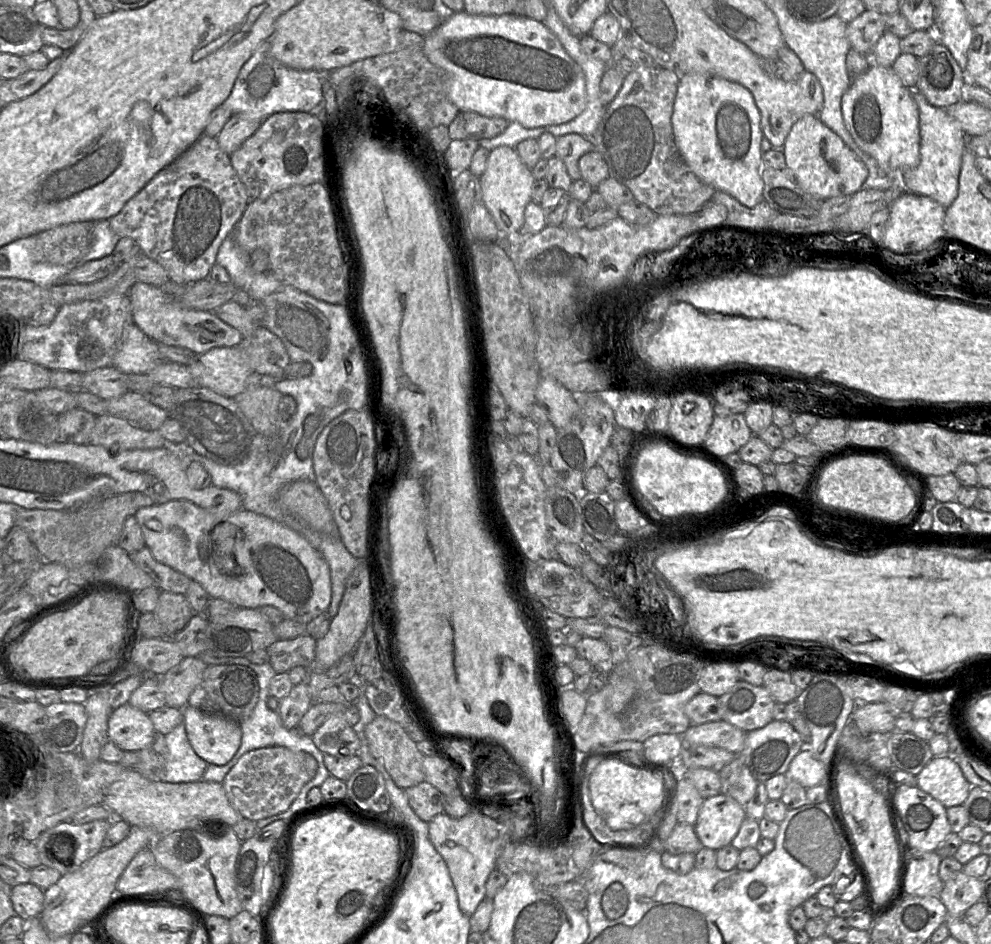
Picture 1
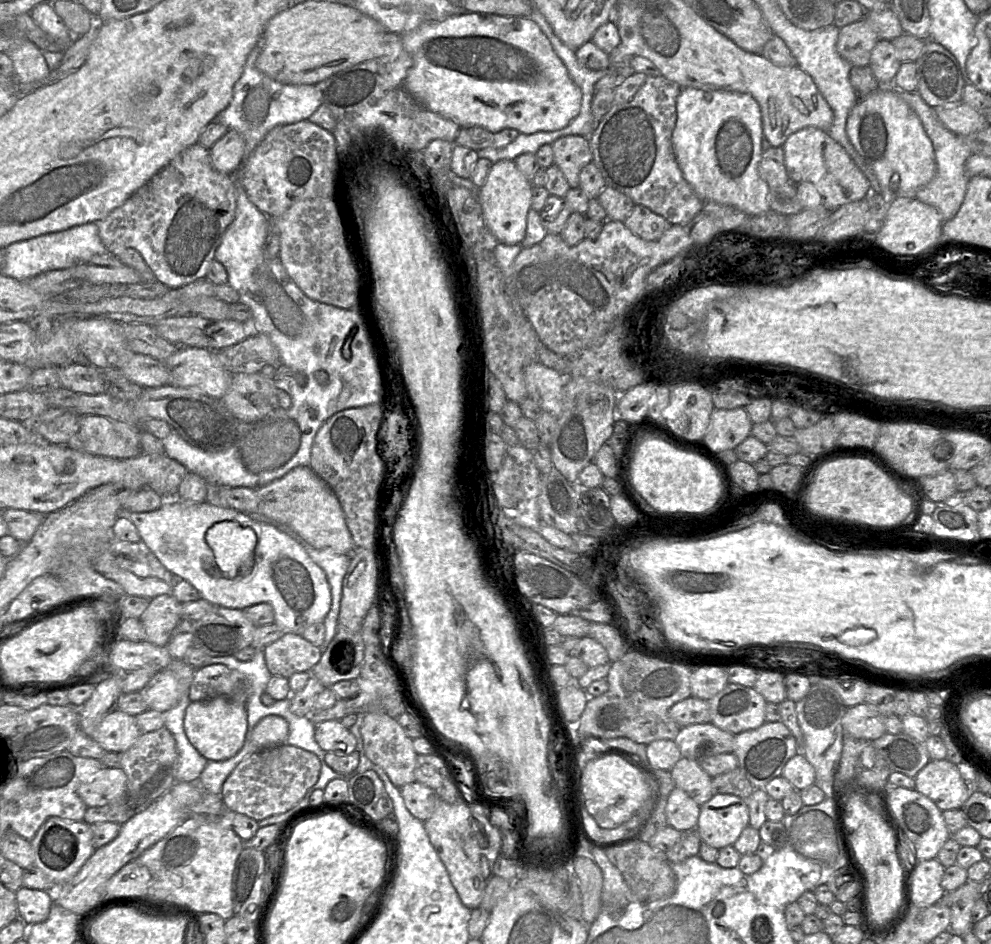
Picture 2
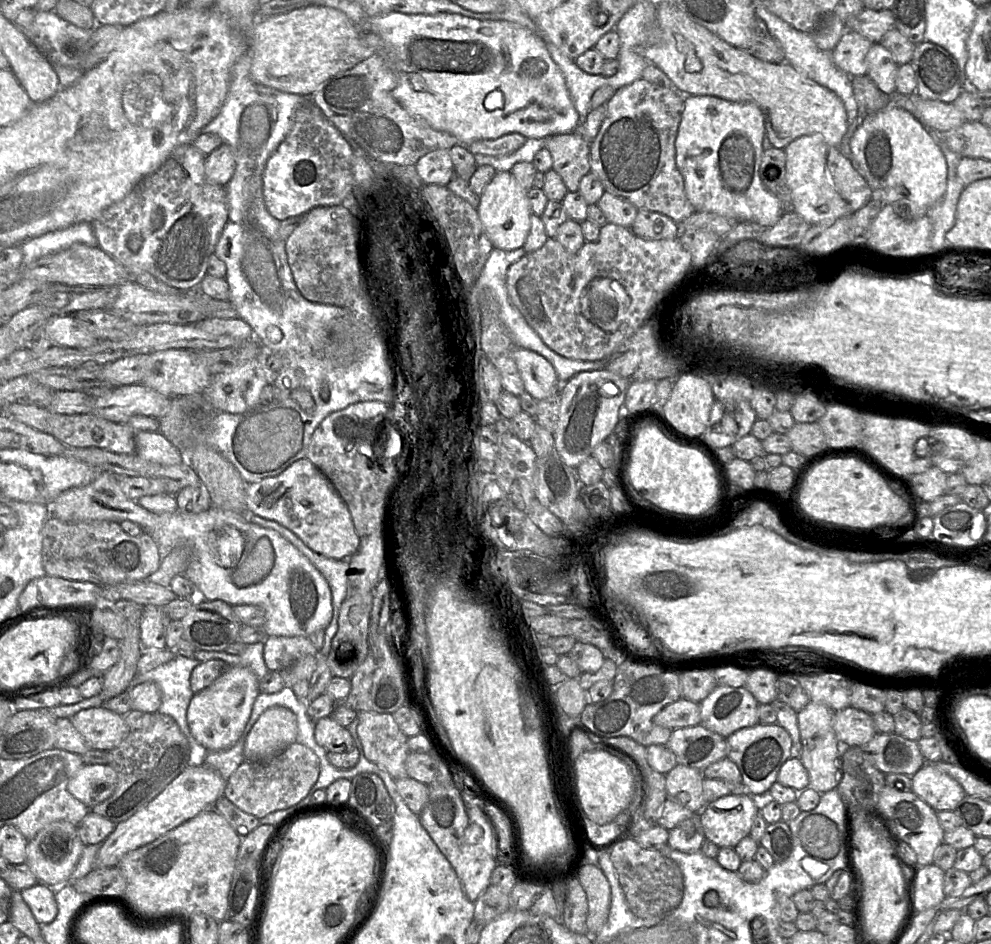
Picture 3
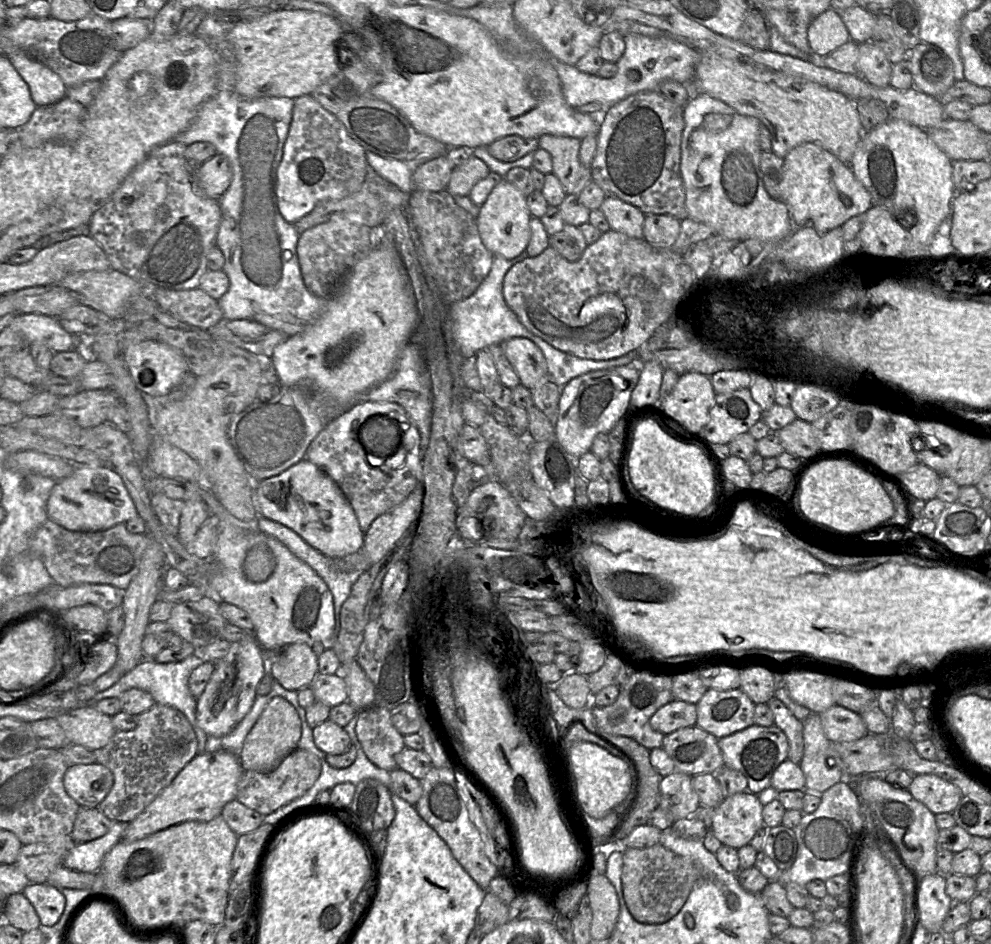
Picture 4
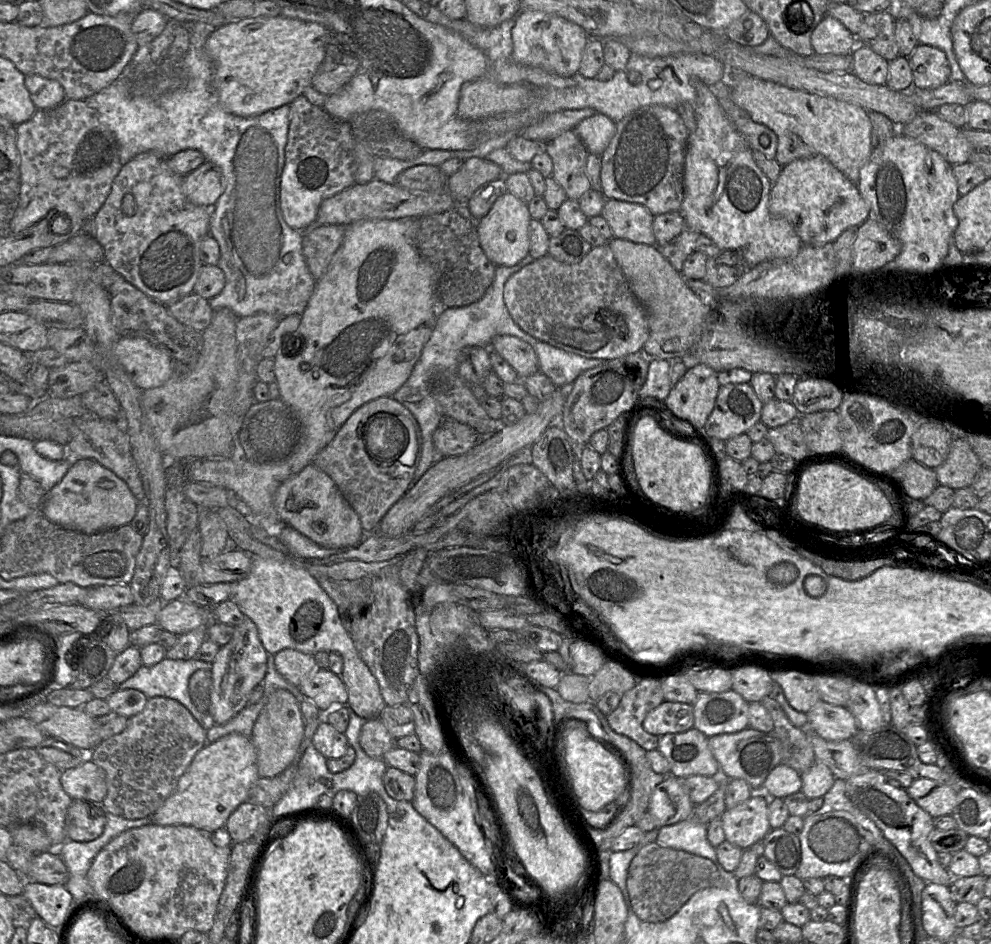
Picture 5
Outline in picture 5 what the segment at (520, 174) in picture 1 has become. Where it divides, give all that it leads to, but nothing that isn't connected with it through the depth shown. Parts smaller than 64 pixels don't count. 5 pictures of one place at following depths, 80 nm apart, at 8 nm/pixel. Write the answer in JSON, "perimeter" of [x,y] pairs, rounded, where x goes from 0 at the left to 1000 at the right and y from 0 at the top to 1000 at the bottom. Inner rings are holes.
{"perimeter":[[[513,202],[506,206],[493,225],[482,233],[481,248],[491,273],[501,282],[518,282],[534,268],[535,227],[530,214]]]}

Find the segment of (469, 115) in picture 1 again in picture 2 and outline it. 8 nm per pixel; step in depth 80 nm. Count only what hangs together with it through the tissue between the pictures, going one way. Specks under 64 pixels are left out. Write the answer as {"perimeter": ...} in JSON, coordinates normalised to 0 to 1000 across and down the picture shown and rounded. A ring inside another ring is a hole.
{"perimeter":[[[482,133],[466,135],[458,153],[480,160],[488,157],[508,157],[519,149],[524,142],[525,140],[517,136],[495,140]]]}

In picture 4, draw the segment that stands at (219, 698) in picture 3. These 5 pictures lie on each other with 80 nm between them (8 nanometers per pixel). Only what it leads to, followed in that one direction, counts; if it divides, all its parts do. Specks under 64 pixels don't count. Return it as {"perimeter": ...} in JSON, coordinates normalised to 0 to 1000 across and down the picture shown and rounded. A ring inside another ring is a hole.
{"perimeter":[[[251,668],[245,677],[233,681],[230,692],[217,701],[212,720],[198,740],[200,769],[211,780],[224,781],[232,776],[254,750],[259,738],[258,728],[266,715],[266,688]]]}

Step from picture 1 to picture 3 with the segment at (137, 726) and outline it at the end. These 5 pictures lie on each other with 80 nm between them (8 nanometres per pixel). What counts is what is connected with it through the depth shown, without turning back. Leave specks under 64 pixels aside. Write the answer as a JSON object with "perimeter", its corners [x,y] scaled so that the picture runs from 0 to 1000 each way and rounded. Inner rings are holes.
{"perimeter":[[[105,748],[83,751],[70,762],[91,792],[104,796],[118,791],[132,774],[125,758]]]}

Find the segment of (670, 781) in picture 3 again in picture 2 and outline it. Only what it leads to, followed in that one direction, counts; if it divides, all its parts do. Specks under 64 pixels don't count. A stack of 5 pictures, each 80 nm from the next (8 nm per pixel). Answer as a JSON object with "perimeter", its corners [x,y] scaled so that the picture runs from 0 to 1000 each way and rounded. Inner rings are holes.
{"perimeter":[[[687,801],[676,819],[681,834],[692,839],[705,854],[719,843],[718,823],[706,814],[704,807]]]}

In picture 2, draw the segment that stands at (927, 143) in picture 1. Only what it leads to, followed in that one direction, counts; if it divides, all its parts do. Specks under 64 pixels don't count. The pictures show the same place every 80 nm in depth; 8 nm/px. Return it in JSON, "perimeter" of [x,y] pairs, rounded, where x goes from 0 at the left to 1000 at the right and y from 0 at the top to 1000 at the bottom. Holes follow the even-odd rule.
{"perimeter":[[[909,93],[889,94],[889,95],[902,95],[902,97],[905,101],[907,101],[921,115],[921,118],[927,124],[931,132],[931,136],[933,140],[935,141],[936,145],[938,146],[940,154],[941,154],[943,173],[945,173],[945,183],[941,190],[934,197],[929,199],[924,204],[924,210],[928,212],[929,214],[936,216],[938,218],[941,218],[943,221],[946,221],[946,224],[949,226],[952,232],[952,235],[961,232],[966,227],[972,214],[975,200],[976,200],[976,196],[977,196],[977,191],[978,191],[978,188],[976,186],[975,181],[974,181],[974,173],[977,166],[981,162],[980,162],[979,157],[973,150],[972,145],[974,144],[968,144],[964,142],[963,140],[959,139],[958,137],[956,137],[947,126],[946,121],[945,121],[945,115],[937,112],[930,105],[930,103],[926,100],[925,96],[915,97]]]}

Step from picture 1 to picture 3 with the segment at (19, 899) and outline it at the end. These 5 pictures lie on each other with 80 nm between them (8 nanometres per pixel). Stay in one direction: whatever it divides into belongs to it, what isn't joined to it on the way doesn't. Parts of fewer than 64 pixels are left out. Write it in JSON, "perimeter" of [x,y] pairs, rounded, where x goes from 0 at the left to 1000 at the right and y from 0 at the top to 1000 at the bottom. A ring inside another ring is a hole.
{"perimeter":[[[39,934],[20,945],[40,980],[51,978],[55,974],[59,967],[55,942]]]}

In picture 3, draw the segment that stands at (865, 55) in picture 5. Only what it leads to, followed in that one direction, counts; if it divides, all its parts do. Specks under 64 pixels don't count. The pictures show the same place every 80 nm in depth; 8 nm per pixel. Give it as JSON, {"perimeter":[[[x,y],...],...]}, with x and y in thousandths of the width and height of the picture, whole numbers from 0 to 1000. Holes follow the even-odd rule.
{"perimeter":[[[889,46],[880,47],[874,59],[874,67],[875,79],[889,96],[894,100],[904,96],[903,85],[907,69]]]}

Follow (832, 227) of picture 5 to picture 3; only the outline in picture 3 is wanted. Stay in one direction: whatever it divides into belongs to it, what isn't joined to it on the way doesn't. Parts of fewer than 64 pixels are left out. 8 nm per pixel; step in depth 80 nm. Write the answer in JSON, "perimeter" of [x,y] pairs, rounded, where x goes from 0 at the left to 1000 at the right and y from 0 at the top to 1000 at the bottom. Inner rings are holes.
{"perimeter":[[[810,143],[797,150],[792,160],[792,191],[797,201],[800,224],[817,238],[840,235],[859,229],[880,211],[880,201],[860,172],[847,159],[837,154],[828,143]]]}

